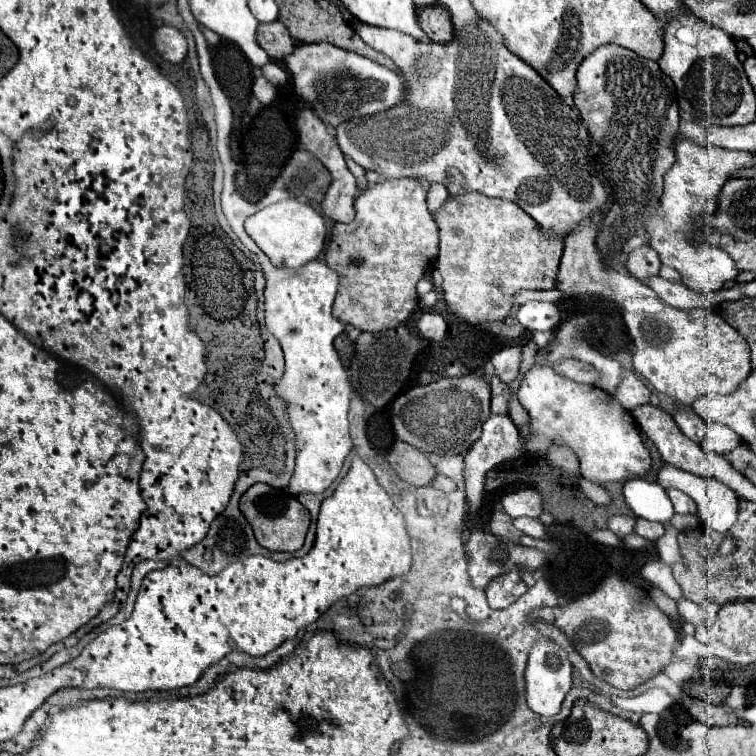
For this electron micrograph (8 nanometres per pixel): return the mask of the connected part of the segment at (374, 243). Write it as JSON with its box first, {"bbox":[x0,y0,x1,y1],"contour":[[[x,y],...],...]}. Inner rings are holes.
{"bbox":[325,178,439,332],"contour":[[[397,178],[397,180],[385,180],[385,182],[377,182],[375,186],[367,188],[361,196],[355,198],[355,220],[349,224],[335,224],[333,234],[331,234],[331,242],[329,248],[325,252],[325,262],[329,264],[329,268],[333,268],[339,274],[339,290],[337,290],[337,298],[333,304],[333,316],[339,318],[345,324],[353,324],[357,328],[361,328],[363,332],[381,332],[381,330],[389,330],[399,326],[401,322],[405,322],[409,318],[409,314],[415,310],[417,306],[417,292],[415,292],[415,284],[423,278],[429,262],[435,260],[437,252],[439,252],[439,228],[431,216],[431,212],[427,210],[425,204],[427,198],[427,188],[421,184],[421,180],[413,180],[413,178]]]}

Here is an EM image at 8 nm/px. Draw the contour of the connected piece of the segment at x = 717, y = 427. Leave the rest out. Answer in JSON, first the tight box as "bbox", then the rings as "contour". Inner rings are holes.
{"bbox":[703,424,741,454],"contour":[[[707,424],[707,438],[703,440],[703,448],[713,454],[727,452],[741,444],[741,438],[723,424]]]}

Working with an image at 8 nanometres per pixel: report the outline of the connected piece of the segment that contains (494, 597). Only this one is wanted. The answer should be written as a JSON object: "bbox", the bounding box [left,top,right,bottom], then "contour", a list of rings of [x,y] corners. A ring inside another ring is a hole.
{"bbox":[485,568,527,608],"contour":[[[513,568],[511,572],[497,576],[497,580],[491,580],[489,588],[485,588],[491,608],[505,608],[513,604],[525,590],[527,584],[521,580],[519,568]]]}

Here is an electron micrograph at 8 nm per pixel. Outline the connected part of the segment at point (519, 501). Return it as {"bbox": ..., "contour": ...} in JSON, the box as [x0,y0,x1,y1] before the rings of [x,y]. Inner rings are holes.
{"bbox":[501,490,543,518],"contour":[[[519,490],[513,494],[507,494],[501,500],[505,512],[511,518],[519,516],[529,516],[529,518],[539,518],[543,508],[541,508],[541,496],[535,490]]]}

